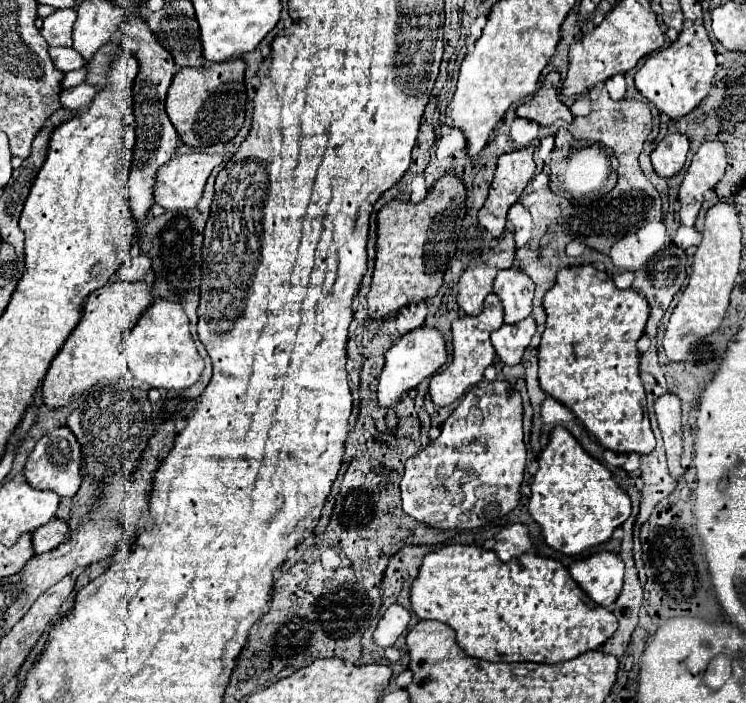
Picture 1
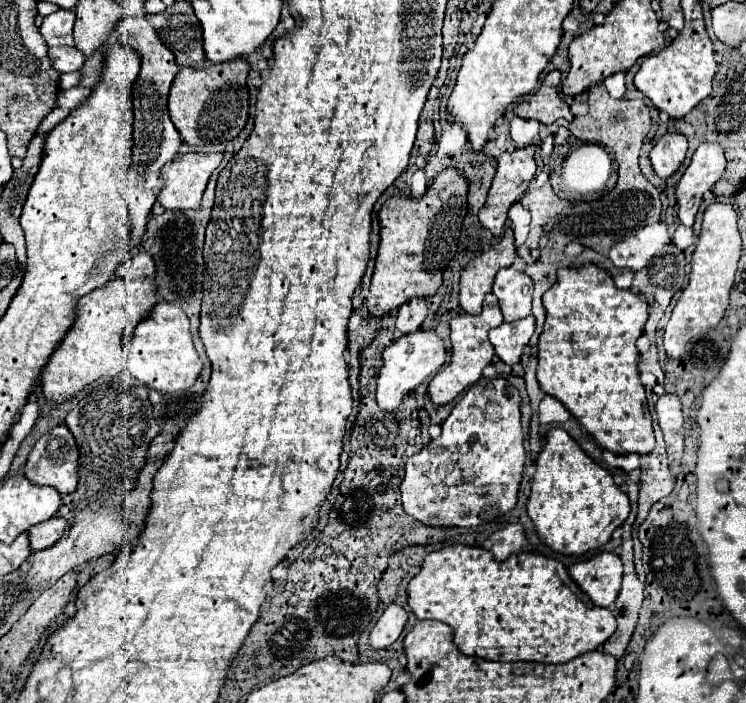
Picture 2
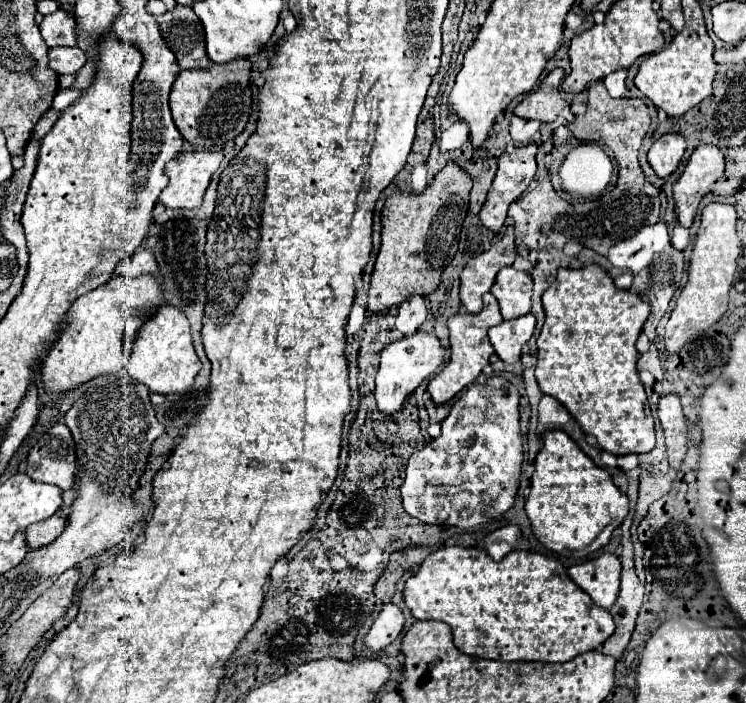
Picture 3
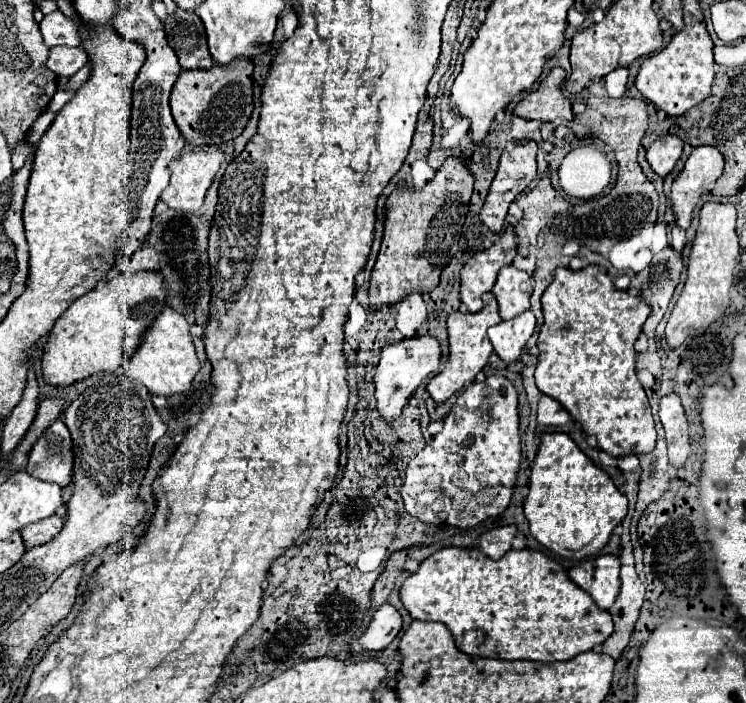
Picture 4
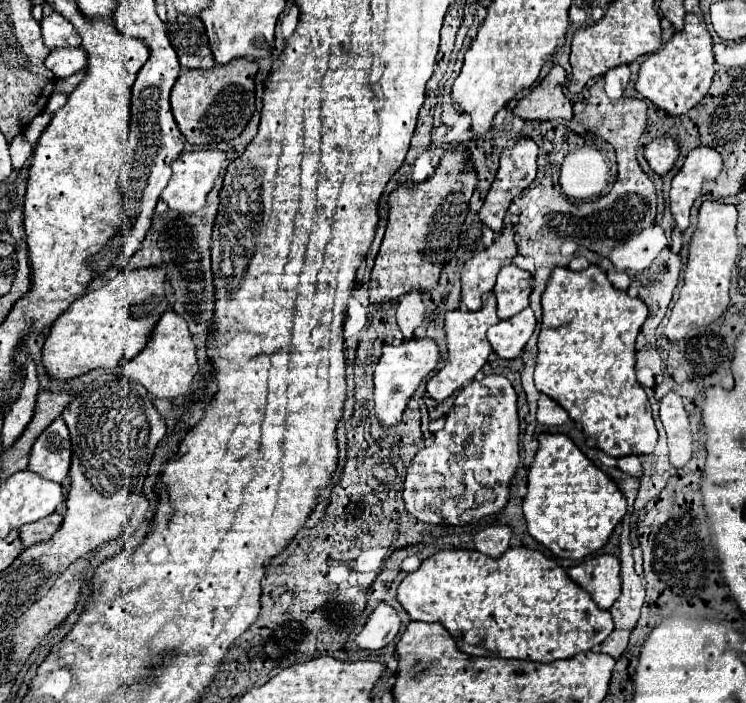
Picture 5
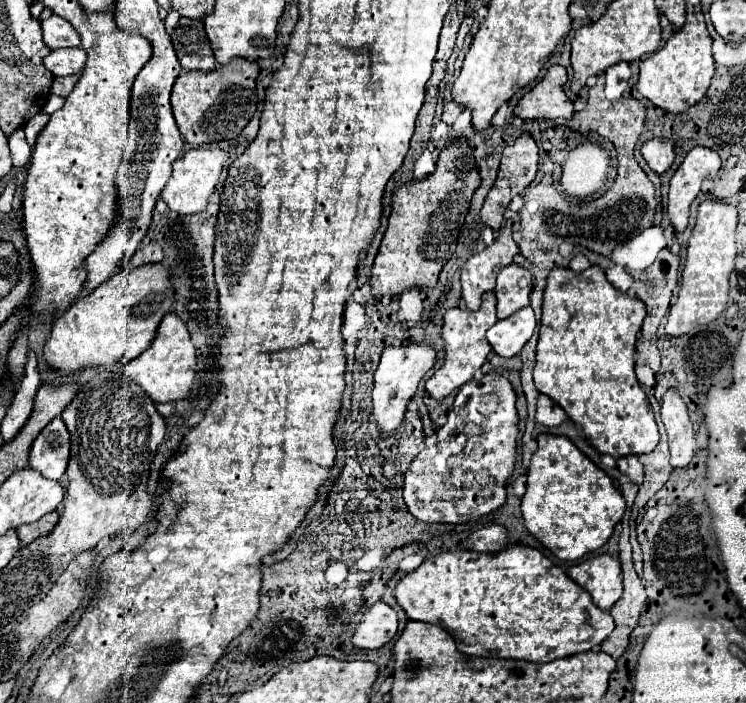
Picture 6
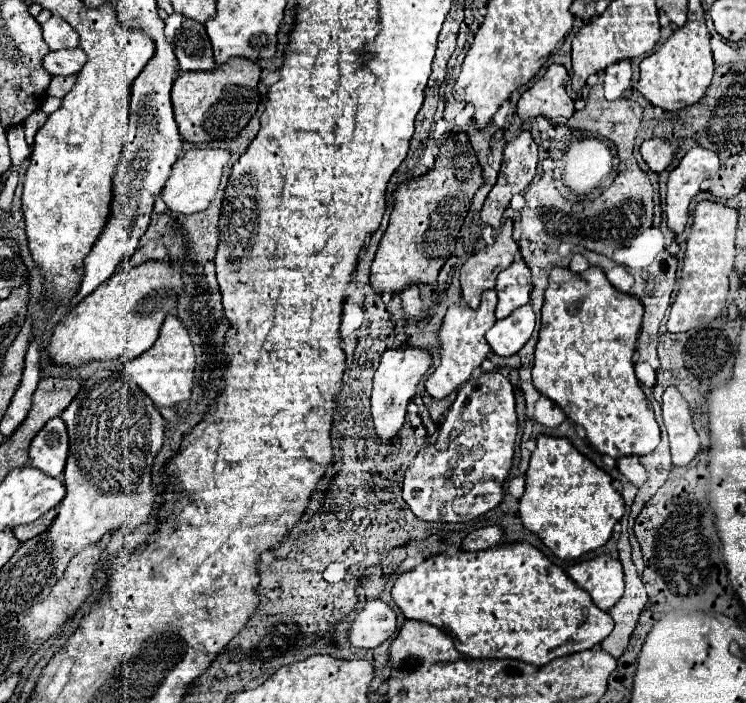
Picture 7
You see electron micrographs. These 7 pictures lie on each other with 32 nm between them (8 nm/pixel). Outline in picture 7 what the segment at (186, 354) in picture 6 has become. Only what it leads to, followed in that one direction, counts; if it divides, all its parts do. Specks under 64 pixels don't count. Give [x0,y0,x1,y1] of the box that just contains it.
[123,316,196,408]

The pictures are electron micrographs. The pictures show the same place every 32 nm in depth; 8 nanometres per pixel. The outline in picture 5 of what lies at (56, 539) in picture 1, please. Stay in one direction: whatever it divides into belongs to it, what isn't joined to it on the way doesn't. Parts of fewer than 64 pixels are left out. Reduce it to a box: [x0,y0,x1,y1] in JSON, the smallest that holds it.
[20,514,62,548]

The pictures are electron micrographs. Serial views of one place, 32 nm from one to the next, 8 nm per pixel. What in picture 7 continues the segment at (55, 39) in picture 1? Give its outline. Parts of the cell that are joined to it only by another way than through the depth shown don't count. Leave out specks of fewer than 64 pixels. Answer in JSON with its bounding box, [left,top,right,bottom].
[42,16,80,50]

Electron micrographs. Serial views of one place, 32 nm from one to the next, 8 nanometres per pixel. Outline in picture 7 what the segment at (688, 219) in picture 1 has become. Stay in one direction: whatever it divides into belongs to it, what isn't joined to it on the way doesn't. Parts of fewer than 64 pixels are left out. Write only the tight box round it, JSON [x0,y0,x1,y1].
[666,148,720,234]

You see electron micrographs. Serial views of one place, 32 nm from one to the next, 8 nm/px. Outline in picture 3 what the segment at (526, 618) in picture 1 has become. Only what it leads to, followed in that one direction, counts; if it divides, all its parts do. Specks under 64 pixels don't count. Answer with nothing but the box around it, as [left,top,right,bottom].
[404,546,614,663]

